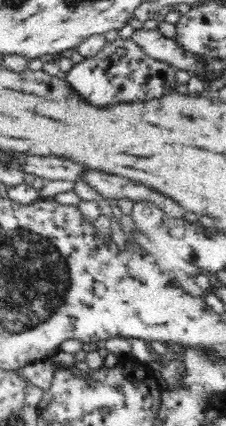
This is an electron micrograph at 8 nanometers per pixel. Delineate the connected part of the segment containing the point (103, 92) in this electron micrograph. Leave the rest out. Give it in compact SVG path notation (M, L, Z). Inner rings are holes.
M118 38L107 41L97 55L75 63L67 73L60 75L91 105L109 107L120 103L144 102L171 93L179 86L175 79L176 71L167 62L149 57L132 38Z

